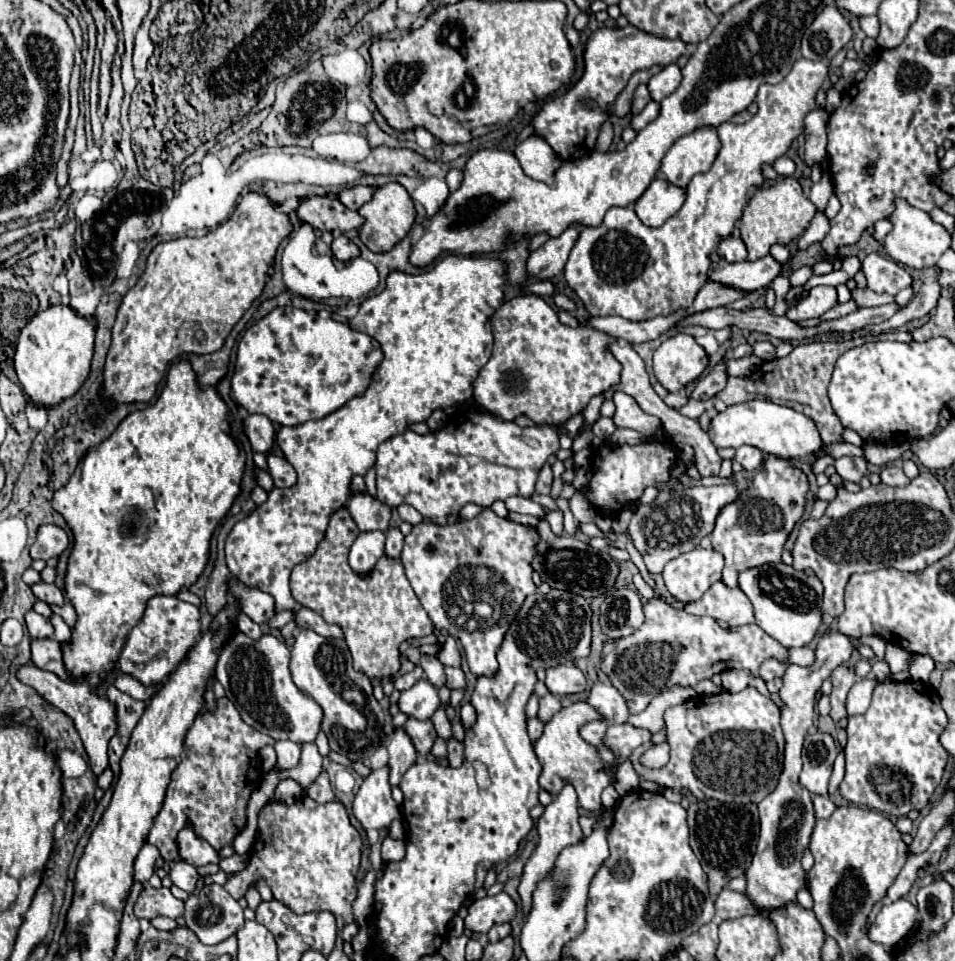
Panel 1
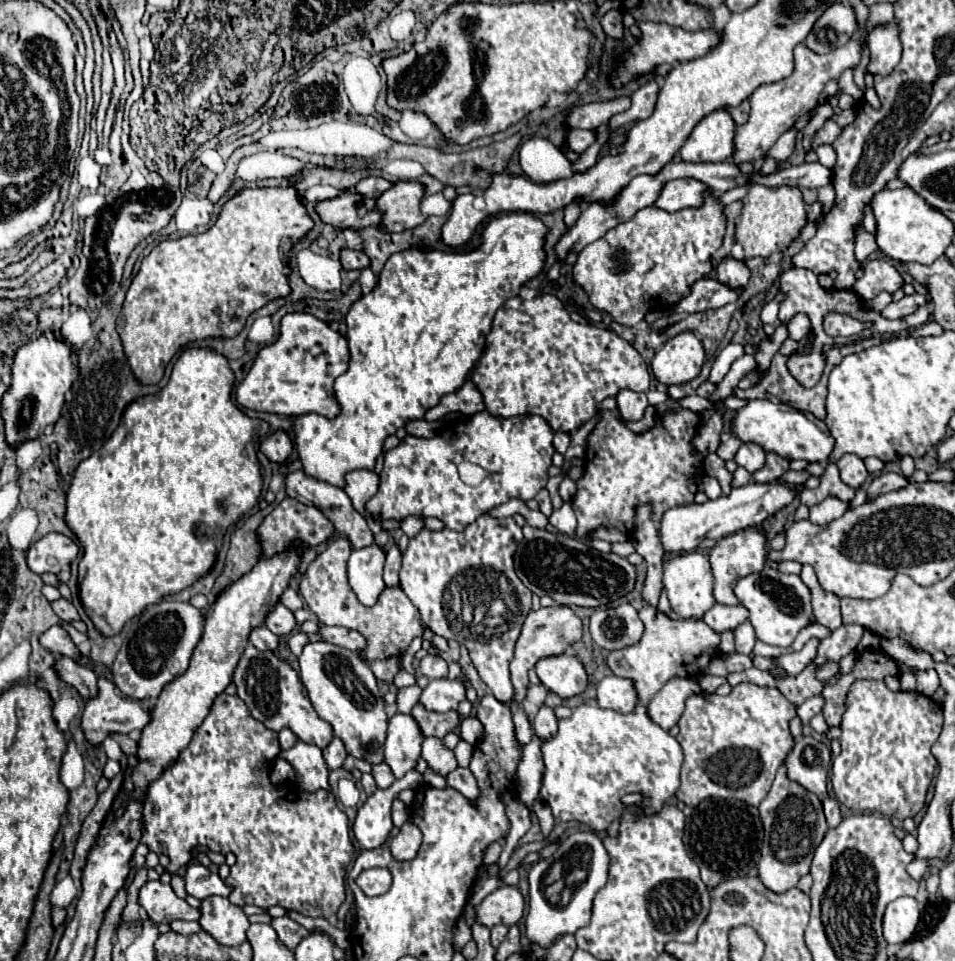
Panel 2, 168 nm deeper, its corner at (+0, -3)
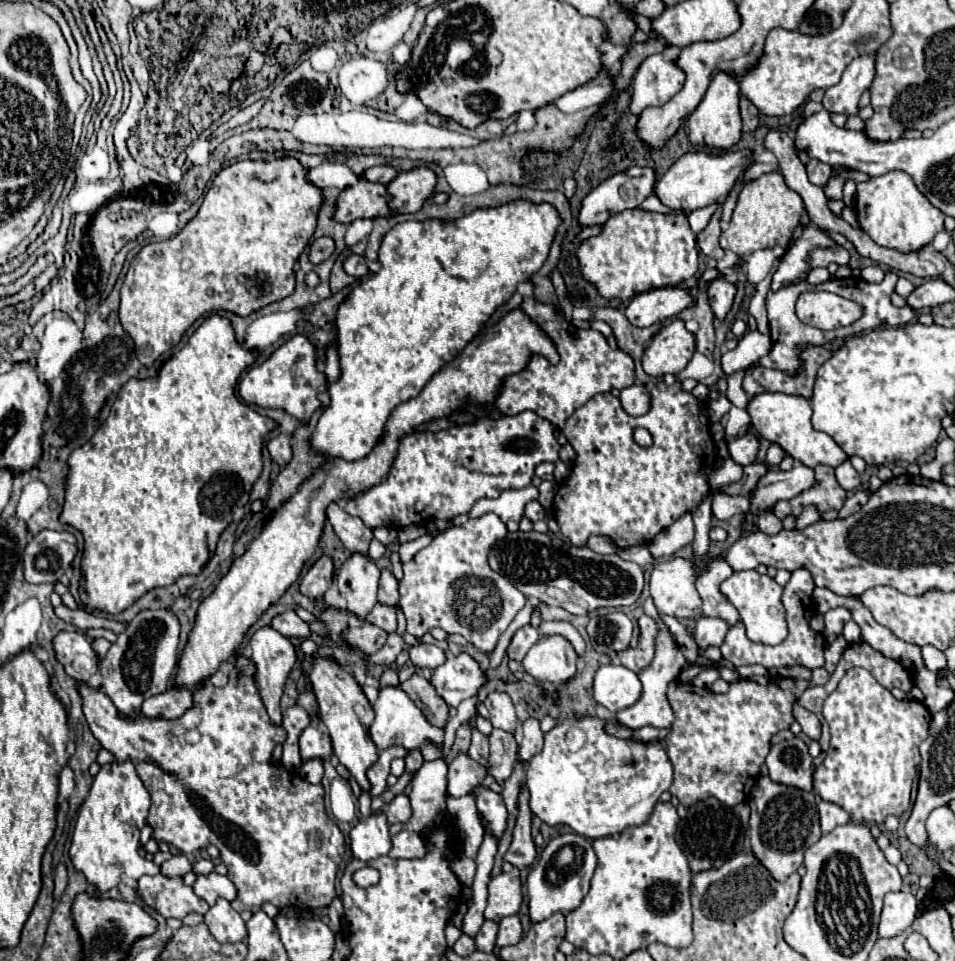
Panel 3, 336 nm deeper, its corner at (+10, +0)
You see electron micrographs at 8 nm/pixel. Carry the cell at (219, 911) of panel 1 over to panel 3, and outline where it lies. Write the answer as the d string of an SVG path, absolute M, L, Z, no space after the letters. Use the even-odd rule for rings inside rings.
M218 898L214 906L204 914L204 924L208 926L210 934L220 942L240 942L246 938L246 926L240 914L230 906L228 900Z

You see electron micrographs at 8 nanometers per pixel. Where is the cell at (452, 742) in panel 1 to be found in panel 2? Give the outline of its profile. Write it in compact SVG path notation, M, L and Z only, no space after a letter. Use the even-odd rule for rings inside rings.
M458 767L456 771L452 771L448 775L446 781L448 781L450 787L454 787L456 791L460 791L468 799L478 799L480 797L480 787L478 787L478 783L476 783L476 779L474 779L474 775L472 775L470 769Z

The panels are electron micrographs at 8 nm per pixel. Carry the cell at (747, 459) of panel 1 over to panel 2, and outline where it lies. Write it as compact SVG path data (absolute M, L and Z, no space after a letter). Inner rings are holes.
M742 443L742 447L738 449L734 461L740 467L744 467L746 471L750 471L750 473L760 471L764 467L764 463L766 463L764 449L760 445L756 445L756 443Z

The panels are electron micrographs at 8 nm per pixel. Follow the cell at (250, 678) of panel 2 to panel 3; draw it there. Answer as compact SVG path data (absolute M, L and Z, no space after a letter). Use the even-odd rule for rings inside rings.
M316 726L304 728L300 734L300 754L302 754L302 760L310 760L310 758L328 760L332 754L330 736Z

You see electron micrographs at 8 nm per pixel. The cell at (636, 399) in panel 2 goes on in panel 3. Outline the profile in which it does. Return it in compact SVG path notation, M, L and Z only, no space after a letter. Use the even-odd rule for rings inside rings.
M628 386L620 392L620 402L622 402L622 408L624 412L632 414L632 416L640 416L640 414L646 414L648 408L650 408L650 396L648 396L648 390L646 386Z

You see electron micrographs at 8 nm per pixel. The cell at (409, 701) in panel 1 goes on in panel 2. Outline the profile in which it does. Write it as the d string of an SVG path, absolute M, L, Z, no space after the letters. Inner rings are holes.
M460 675L456 679L434 679L430 685L422 691L420 703L430 711L450 711L458 709L460 701L466 699L466 675Z

